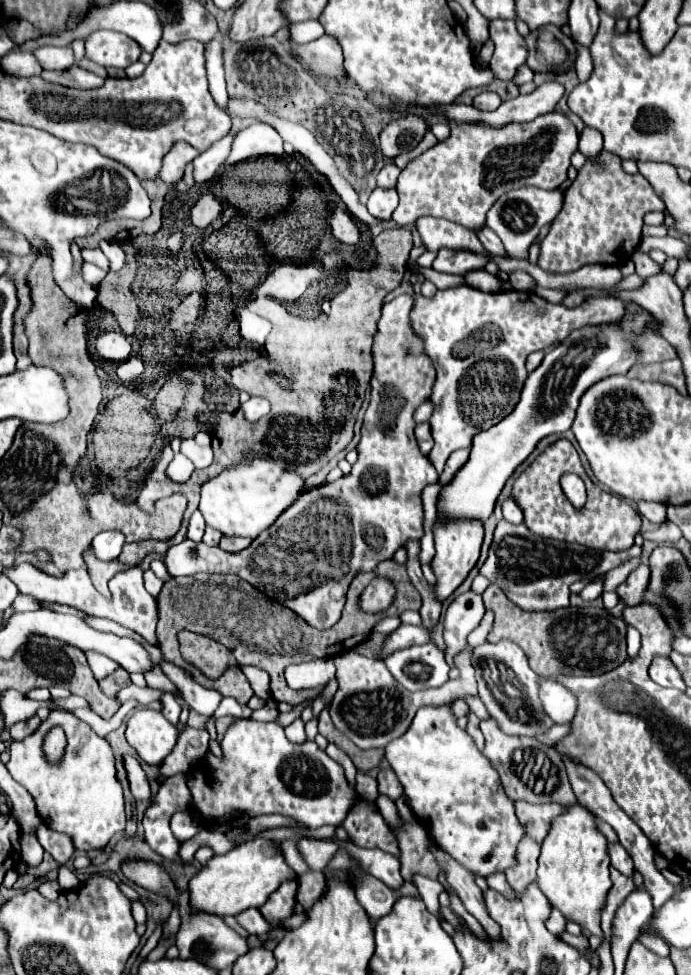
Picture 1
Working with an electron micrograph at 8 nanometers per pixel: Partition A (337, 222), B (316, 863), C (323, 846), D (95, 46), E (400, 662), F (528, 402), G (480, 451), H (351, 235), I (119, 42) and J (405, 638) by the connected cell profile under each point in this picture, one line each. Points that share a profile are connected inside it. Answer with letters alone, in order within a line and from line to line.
A H
B C
D I
E
F G
J

